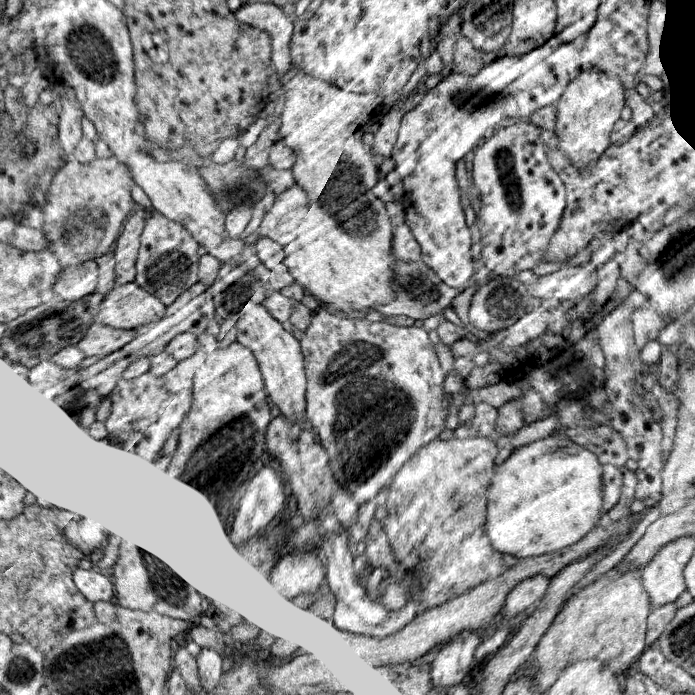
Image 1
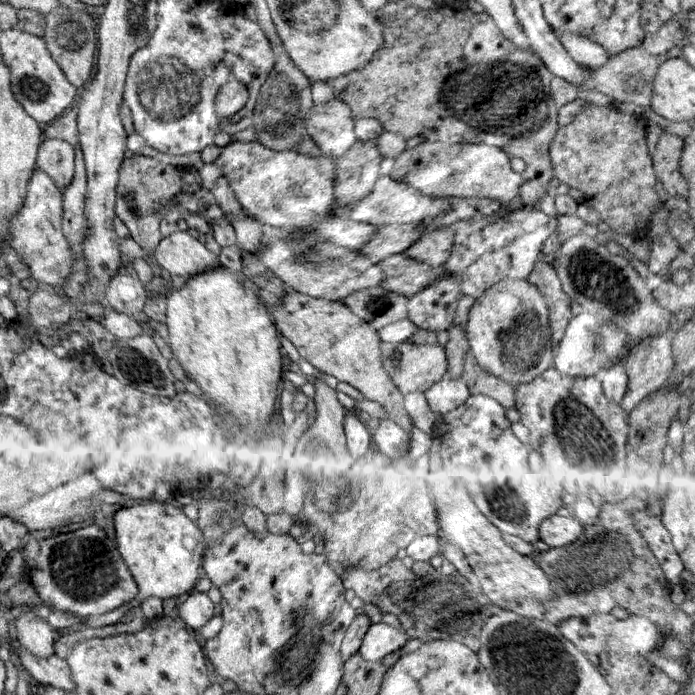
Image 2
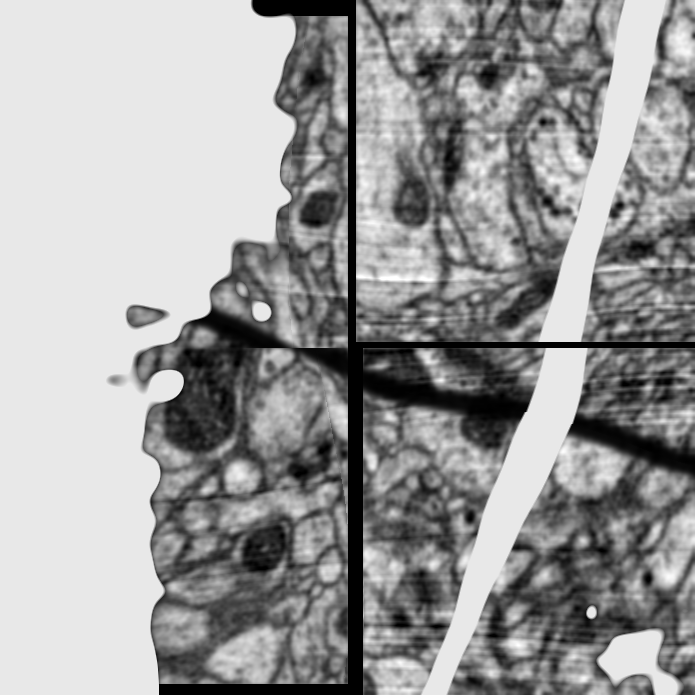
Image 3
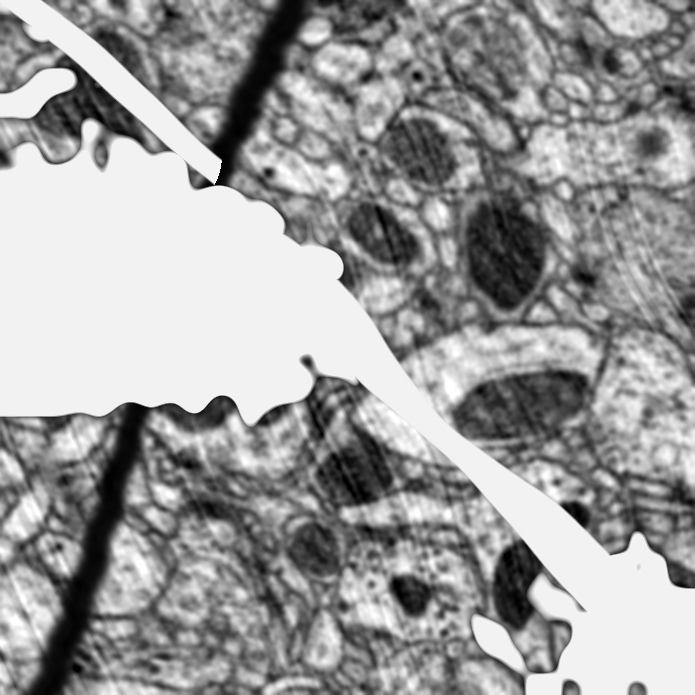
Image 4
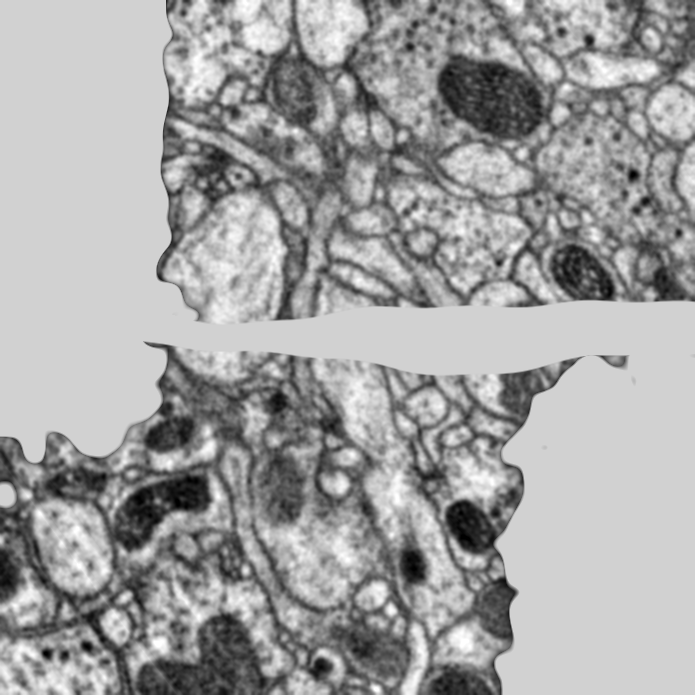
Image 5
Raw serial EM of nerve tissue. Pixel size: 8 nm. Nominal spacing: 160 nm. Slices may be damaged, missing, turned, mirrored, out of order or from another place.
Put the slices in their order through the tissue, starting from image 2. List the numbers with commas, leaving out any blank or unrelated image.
2, 5, 3, 1, 4

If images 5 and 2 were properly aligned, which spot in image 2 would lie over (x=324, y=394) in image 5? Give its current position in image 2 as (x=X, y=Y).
(x=339, y=380)

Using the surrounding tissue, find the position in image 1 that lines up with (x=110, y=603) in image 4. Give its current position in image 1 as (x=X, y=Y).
(x=602, y=472)

